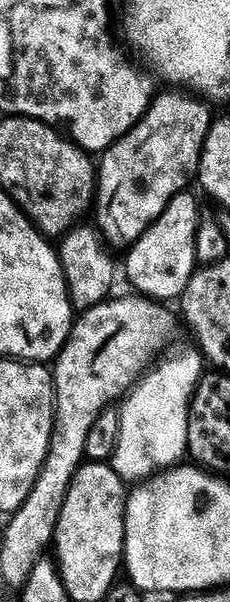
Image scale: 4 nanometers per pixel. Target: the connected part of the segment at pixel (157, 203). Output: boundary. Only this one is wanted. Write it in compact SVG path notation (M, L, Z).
M157 102L151 110L163 126L153 131L117 172L107 226L103 229L108 245L113 248L132 247L157 223L172 199L189 188L189 182L198 177L204 142L211 132L213 117L207 108L197 108L189 102L183 105Z

